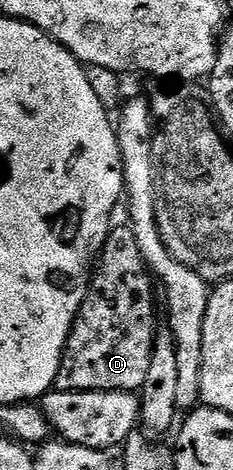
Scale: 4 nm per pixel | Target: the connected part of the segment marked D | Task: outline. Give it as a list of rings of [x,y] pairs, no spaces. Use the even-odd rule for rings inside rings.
[[[113,226],[104,242],[104,249],[98,259],[91,283],[88,284],[88,296],[80,306],[68,343],[64,347],[64,356],[56,374],[54,384],[57,391],[135,391],[139,392],[147,379],[152,347],[155,345],[158,325],[156,325],[156,303],[152,300],[154,279],[150,269],[144,264],[138,241],[131,226]]]

